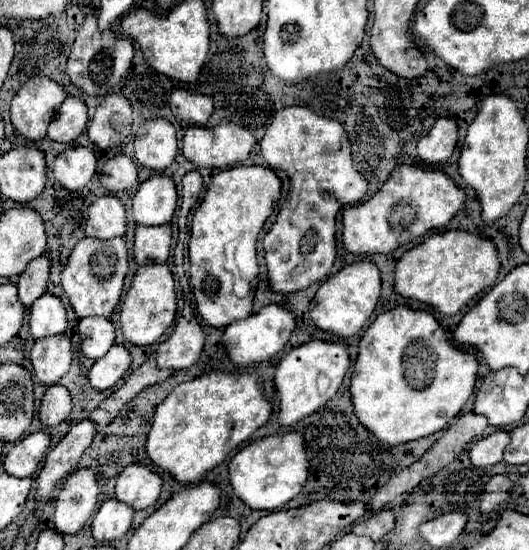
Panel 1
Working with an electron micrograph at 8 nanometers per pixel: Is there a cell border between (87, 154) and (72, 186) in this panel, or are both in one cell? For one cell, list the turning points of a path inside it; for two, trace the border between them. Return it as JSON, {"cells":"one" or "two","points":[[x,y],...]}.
{"cells":"one","points":[[69,180]]}

